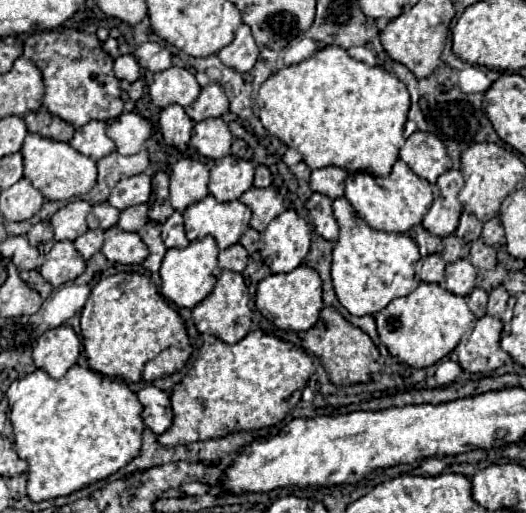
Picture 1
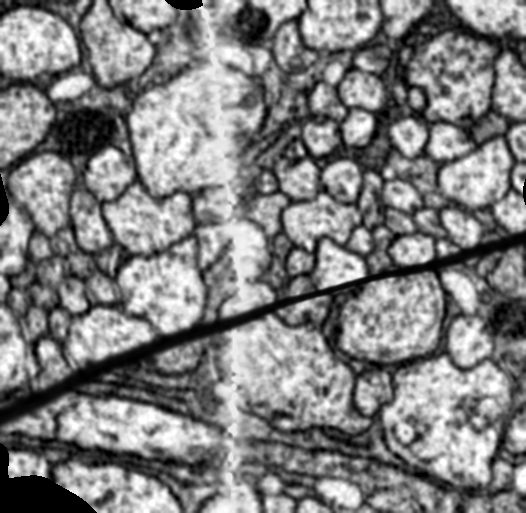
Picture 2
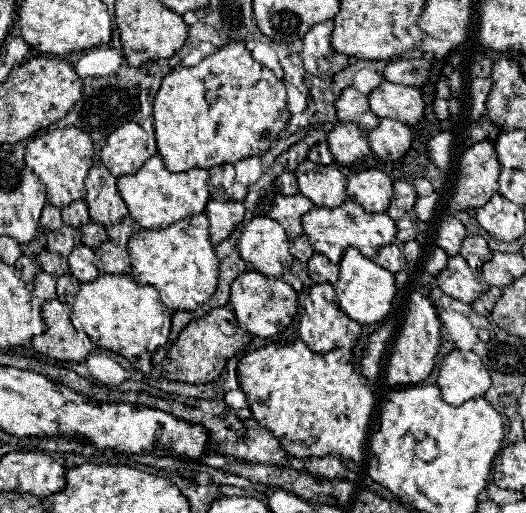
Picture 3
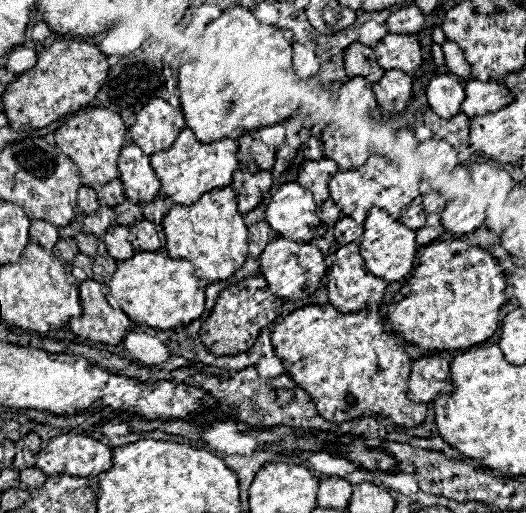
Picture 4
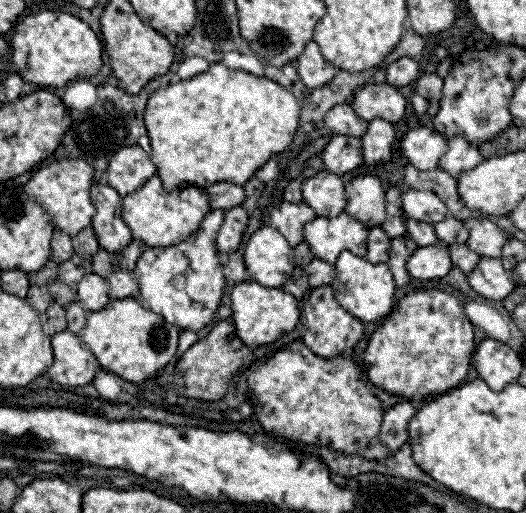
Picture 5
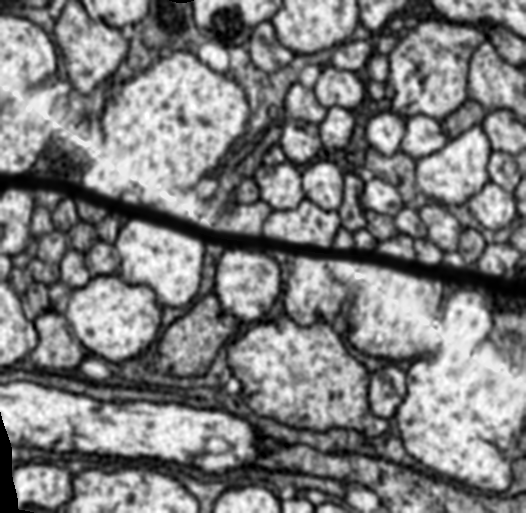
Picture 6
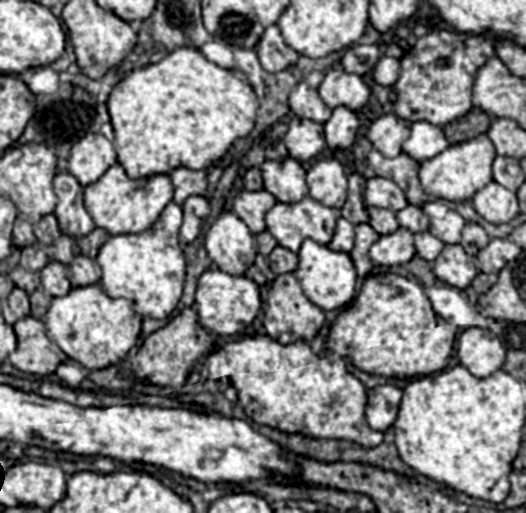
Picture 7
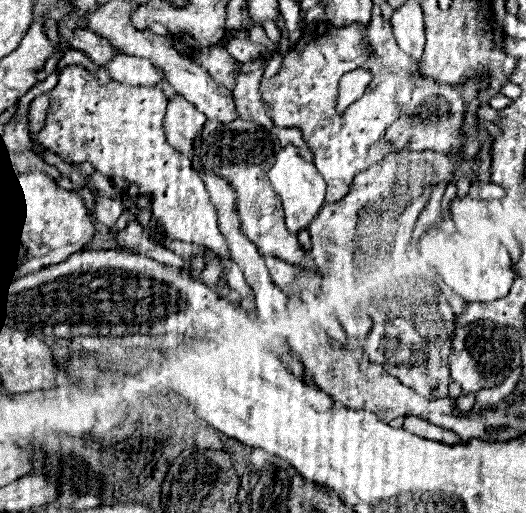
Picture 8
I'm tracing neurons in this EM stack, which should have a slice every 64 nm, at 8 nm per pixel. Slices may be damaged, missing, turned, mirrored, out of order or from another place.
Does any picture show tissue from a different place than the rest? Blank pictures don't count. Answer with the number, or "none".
8

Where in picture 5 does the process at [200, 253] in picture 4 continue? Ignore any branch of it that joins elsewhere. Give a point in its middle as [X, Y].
[185, 284]

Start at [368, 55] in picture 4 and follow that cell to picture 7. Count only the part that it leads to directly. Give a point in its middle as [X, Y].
[305, 101]

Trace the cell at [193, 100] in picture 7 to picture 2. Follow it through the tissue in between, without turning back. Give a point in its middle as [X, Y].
[194, 135]

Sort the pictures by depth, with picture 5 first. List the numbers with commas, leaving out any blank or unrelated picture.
5, 1, 7, 6, 2, 3, 4

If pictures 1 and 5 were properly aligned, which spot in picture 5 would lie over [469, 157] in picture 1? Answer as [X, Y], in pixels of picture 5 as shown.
[86, 172]

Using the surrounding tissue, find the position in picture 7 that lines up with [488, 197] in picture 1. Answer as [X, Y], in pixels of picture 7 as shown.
[27, 199]

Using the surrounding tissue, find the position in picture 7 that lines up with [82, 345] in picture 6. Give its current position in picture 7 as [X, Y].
[62, 350]

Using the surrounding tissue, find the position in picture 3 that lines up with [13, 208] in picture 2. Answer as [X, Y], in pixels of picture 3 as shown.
[27, 179]

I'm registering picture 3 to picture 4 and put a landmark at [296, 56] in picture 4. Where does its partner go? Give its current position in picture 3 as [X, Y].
[289, 96]

